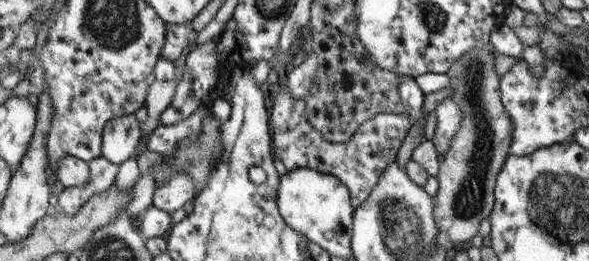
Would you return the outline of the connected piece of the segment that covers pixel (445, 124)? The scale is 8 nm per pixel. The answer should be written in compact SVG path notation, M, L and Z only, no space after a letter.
M447 98L439 104L434 112L437 114L437 124L432 143L443 156L449 150L452 138L461 126L463 112L451 98Z

